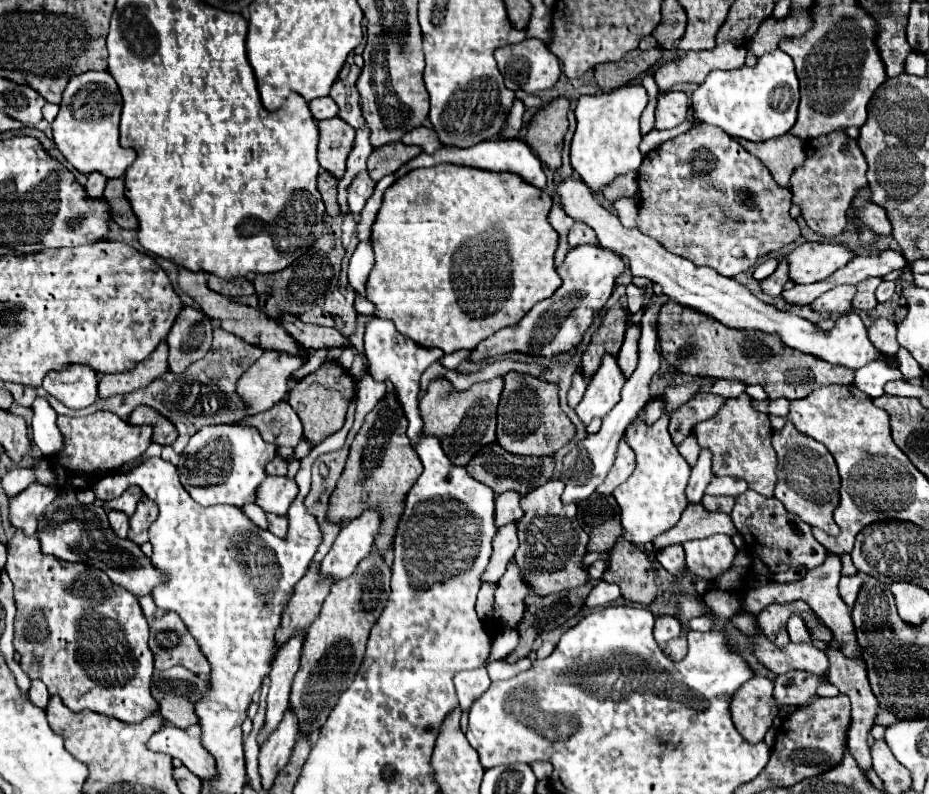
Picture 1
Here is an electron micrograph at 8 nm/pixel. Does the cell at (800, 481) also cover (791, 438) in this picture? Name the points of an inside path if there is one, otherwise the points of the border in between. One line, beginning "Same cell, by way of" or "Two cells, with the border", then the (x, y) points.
Same cell, by way of (791, 460)

